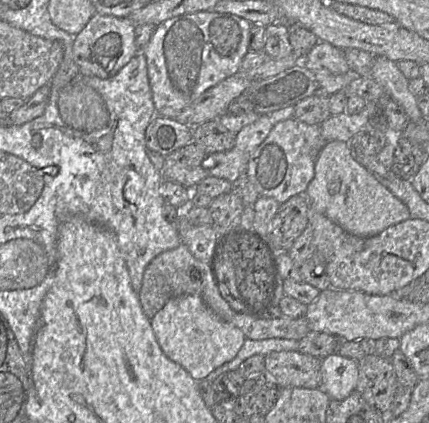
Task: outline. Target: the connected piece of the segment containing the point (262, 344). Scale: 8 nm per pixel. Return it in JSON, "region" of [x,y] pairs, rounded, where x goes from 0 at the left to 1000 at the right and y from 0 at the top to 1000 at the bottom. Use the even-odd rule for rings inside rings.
{"region":[[[571,801],[548,846],[494,877],[462,905],[492,908],[510,887],[552,872],[566,853],[592,839],[622,842],[634,832],[695,830],[697,806],[671,801]]]}

